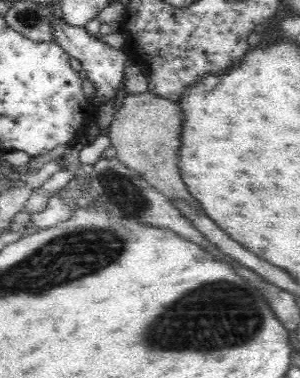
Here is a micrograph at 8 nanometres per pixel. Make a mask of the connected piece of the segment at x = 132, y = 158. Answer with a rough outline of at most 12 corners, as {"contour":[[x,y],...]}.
{"contour":[[122,95],[116,158],[197,210],[178,168],[181,103]]}

